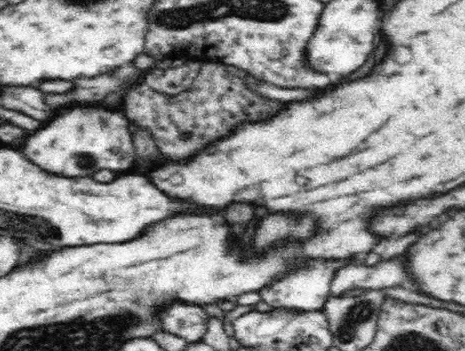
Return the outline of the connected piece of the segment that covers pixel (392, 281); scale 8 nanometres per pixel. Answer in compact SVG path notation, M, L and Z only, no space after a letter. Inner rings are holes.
M401 259L389 263L379 263L375 267L357 267L345 265L335 273L330 283L330 295L333 298L355 296L365 290L379 290L383 287L397 287L405 283L401 269Z

